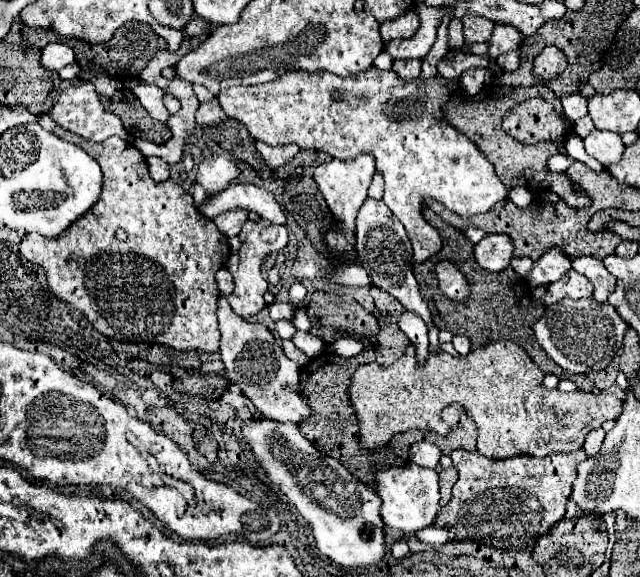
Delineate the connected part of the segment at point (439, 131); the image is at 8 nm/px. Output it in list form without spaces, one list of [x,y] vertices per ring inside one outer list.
[[[372,67],[352,77],[292,71],[270,83],[224,89],[216,99],[228,117],[244,123],[254,139],[260,139],[268,145],[276,147],[294,143],[300,149],[312,149],[344,161],[354,159],[360,153],[372,153],[376,159],[376,169],[382,171],[382,177],[386,181],[384,203],[406,227],[414,247],[414,261],[426,261],[442,248],[438,231],[422,217],[426,197],[436,199],[446,209],[468,217],[486,213],[498,201],[504,201],[508,197],[508,189],[496,177],[494,167],[488,159],[484,159],[484,153],[480,153],[480,149],[476,149],[476,145],[472,145],[472,141],[468,141],[464,133],[452,129],[452,125],[448,125],[448,121],[440,117],[440,105],[444,105],[444,101],[448,101],[448,97],[452,97],[458,87],[458,81],[444,81],[440,73],[426,81],[422,81],[420,77],[416,77],[414,81],[400,81],[396,71],[380,71]]]

